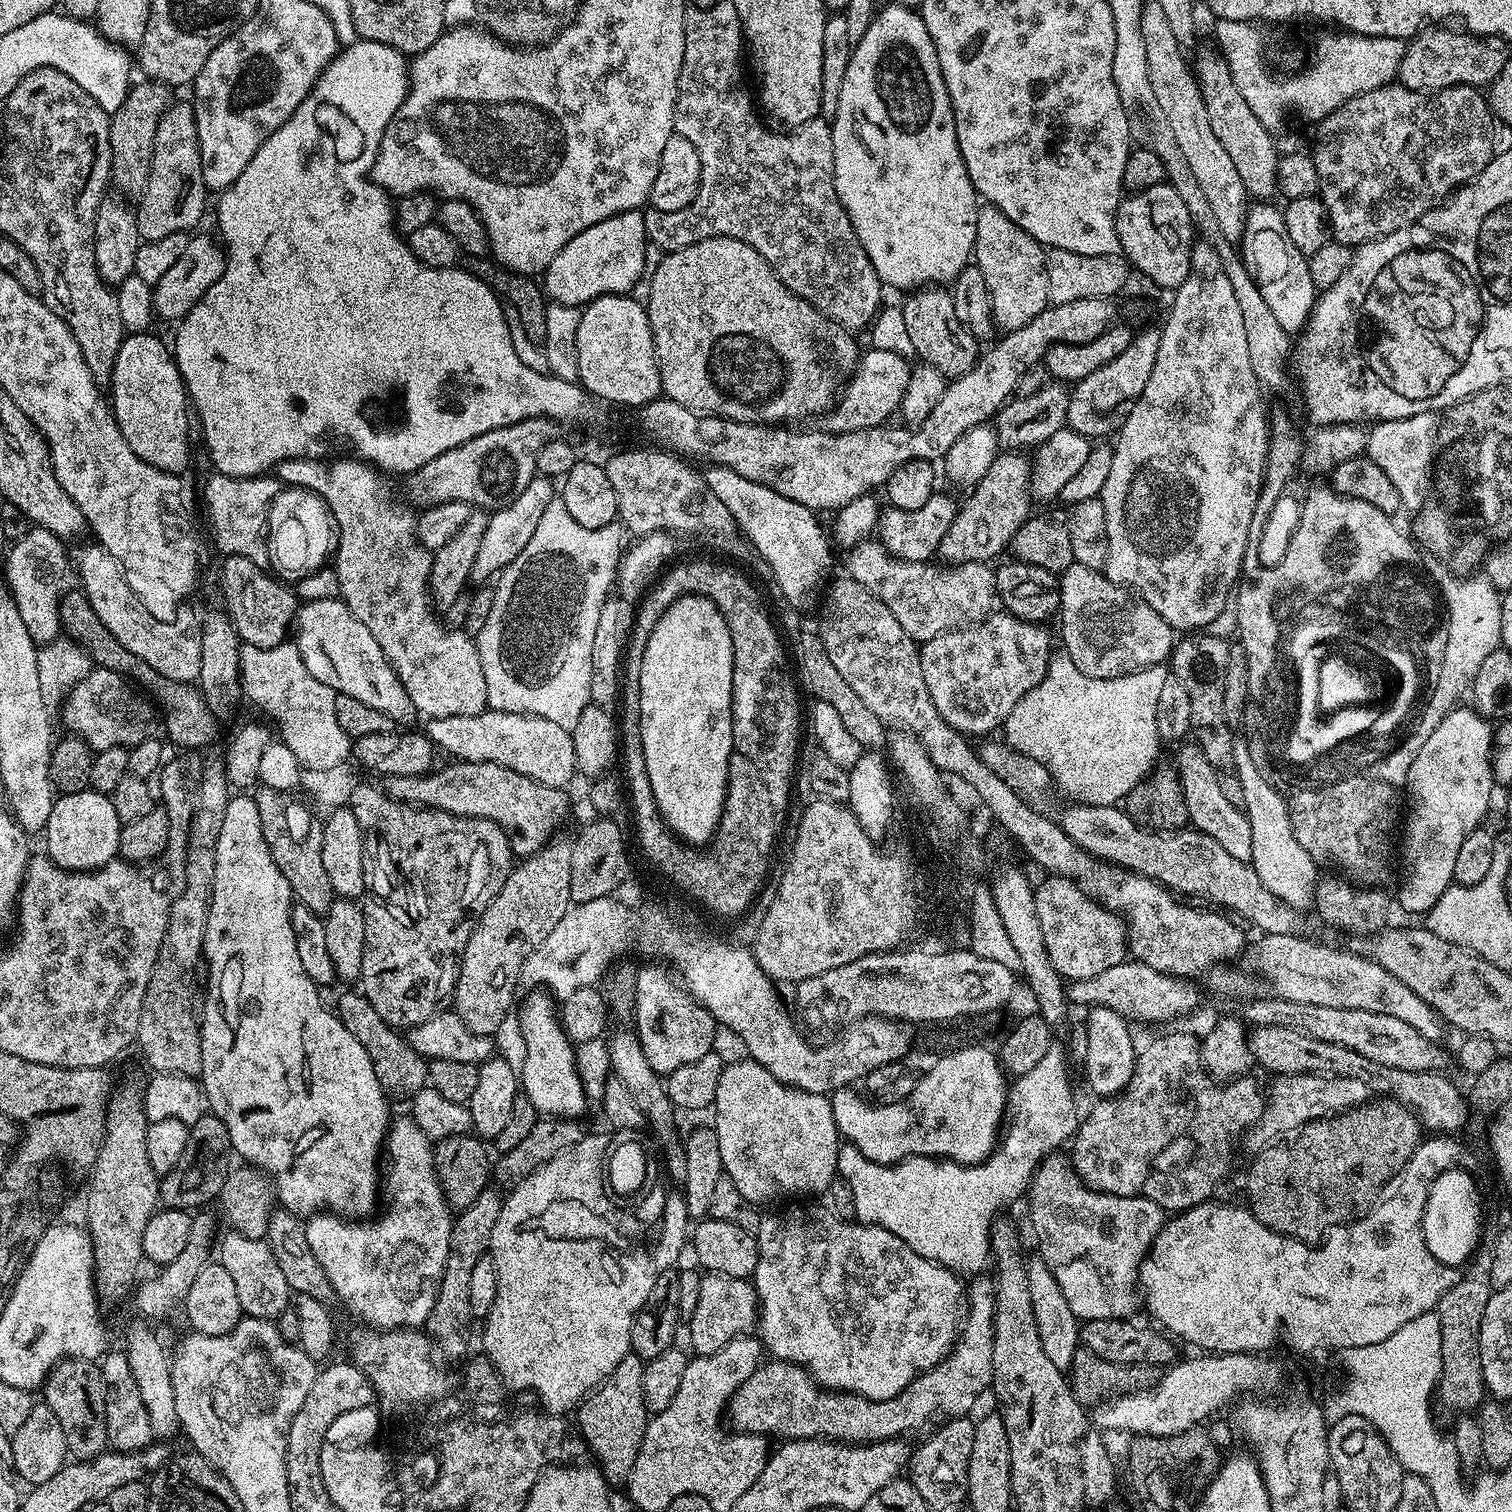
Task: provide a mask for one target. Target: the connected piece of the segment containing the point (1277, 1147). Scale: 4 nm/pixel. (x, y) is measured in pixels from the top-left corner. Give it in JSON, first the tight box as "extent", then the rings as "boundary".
{"extent":[1244,1098,1422,1245],"boundary":[[[1391,1098],[1377,1100],[1377,1104],[1360,1104],[1347,1112],[1303,1124],[1294,1134],[1269,1144],[1251,1157],[1252,1165],[1244,1180],[1244,1188],[1248,1191],[1246,1207],[1262,1226],[1303,1244],[1315,1245],[1329,1228],[1351,1224],[1376,1205],[1381,1190],[1398,1170],[1402,1170],[1422,1139],[1421,1122],[1407,1106]]]}

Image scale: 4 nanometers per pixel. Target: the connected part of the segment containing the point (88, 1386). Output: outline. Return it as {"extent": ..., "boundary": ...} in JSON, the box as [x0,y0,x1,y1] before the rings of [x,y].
{"extent":[42,1358,108,1461],"boundary":[[[73,1358],[57,1364],[42,1385],[43,1403],[54,1410],[54,1418],[66,1434],[66,1446],[73,1461],[93,1460],[108,1448],[106,1434],[106,1386],[99,1363]]]}

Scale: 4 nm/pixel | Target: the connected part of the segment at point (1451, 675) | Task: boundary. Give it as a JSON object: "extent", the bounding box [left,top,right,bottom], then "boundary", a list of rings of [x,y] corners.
{"extent":[1373,574,1502,786],"boundary":[[[1456,574],[1444,577],[1442,585],[1442,604],[1448,609],[1449,638],[1447,639],[1443,674],[1440,676],[1440,688],[1435,687],[1436,696],[1428,696],[1419,713],[1420,721],[1412,728],[1412,733],[1393,750],[1383,755],[1383,763],[1373,770],[1375,779],[1384,780],[1387,784],[1400,786],[1407,781],[1410,774],[1410,762],[1414,762],[1414,754],[1422,750],[1422,742],[1434,734],[1438,722],[1446,718],[1446,714],[1457,707],[1460,695],[1467,693],[1472,686],[1472,679],[1478,674],[1486,654],[1501,647],[1502,606],[1501,593],[1488,581],[1483,574],[1469,574],[1461,578]]]}

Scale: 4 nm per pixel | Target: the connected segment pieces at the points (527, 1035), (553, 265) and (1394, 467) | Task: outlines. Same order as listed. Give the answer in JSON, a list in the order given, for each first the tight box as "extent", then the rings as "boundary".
[{"extent":[518,990,590,1118],"boundary":[[[532,990],[519,1005],[520,1036],[524,1039],[524,1065],[519,1065],[518,1080],[522,1085],[522,1095],[534,1102],[537,1113],[544,1118],[580,1118],[590,1107],[588,1095],[584,1092],[582,1078],[576,1069],[576,1050],[568,1035],[560,1026],[558,1008],[553,997],[544,990]]]},{"extent":[542,210,650,308],"boundary":[[[637,210],[635,212],[623,212],[617,216],[611,216],[606,218],[602,222],[598,222],[594,226],[590,226],[590,230],[582,230],[582,234],[574,234],[574,238],[570,238],[570,242],[566,242],[566,246],[562,246],[562,250],[558,250],[558,254],[554,254],[554,262],[550,262],[550,266],[545,272],[542,273],[542,287],[544,290],[545,297],[549,301],[557,304],[565,304],[566,306],[574,306],[580,308],[583,305],[588,304],[591,300],[596,300],[599,296],[618,296],[621,294],[631,293],[632,287],[639,282],[640,279],[645,279],[646,268],[644,272],[644,263],[648,260],[647,248],[650,248],[650,241],[646,234],[646,222],[644,221],[644,212]]]},{"extent":[1366,412,1438,509],"boundary":[[[1434,412],[1414,414],[1410,418],[1397,420],[1381,420],[1371,425],[1367,433],[1366,455],[1378,466],[1390,482],[1394,482],[1394,490],[1398,490],[1401,505],[1419,509],[1430,491],[1430,477],[1434,472],[1434,457],[1438,452],[1438,416]]]}]

